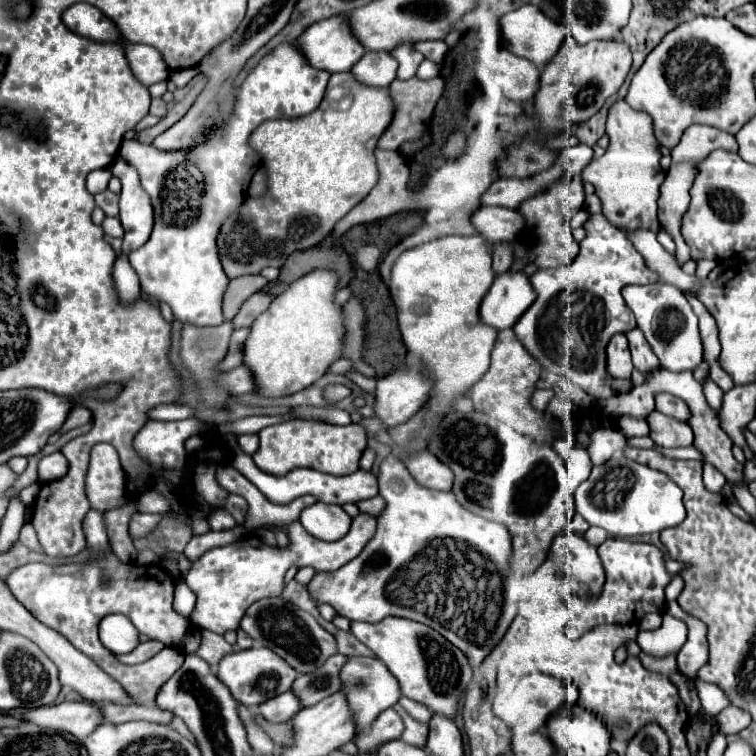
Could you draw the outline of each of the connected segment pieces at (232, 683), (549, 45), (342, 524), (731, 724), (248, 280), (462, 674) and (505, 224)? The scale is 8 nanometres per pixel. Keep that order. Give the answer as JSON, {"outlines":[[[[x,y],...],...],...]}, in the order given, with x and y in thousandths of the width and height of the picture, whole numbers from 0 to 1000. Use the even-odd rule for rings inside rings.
{"outlines":[[[[333,856],[317,864],[304,864],[291,874],[291,885],[288,885],[288,898],[296,901],[307,922],[325,935],[339,935],[341,930],[362,919],[378,917],[392,896],[394,888],[389,888],[389,882],[384,882],[370,866],[365,866],[354,856]]],[[[690,7],[690,9],[669,17],[661,25],[661,33],[664,33],[667,52],[669,52],[669,62],[680,73],[693,75],[693,78],[704,81],[706,86],[712,86],[712,91],[720,91],[722,83],[728,83],[728,78],[733,78],[746,49],[751,46],[749,36],[743,36],[743,33],[733,30],[730,25],[725,25],[722,20],[717,20],[717,15],[712,15],[712,9],[706,9],[706,7]]],[[[415,665],[397,679],[399,697],[426,716],[452,713],[463,700],[463,684],[455,679],[450,668]]],[[[960,935],[958,940],[952,940],[952,943],[947,946],[947,954],[950,954],[952,967],[955,967],[960,975],[966,975],[966,972],[979,970],[995,951],[992,951],[992,946],[989,946],[987,940],[979,940],[979,938],[974,938],[974,935]]],[[[320,364],[320,366],[312,366],[312,369],[304,369],[302,374],[302,382],[296,388],[296,398],[294,398],[294,414],[296,414],[296,422],[304,425],[317,403],[339,385],[344,385],[354,372],[347,366],[347,364]]],[[[511,816],[503,824],[479,824],[468,821],[463,835],[474,848],[479,848],[495,866],[511,877],[516,890],[529,903],[529,911],[537,922],[566,933],[569,940],[587,943],[601,948],[603,930],[624,898],[624,885],[614,864],[587,845],[579,835],[532,816]]],[[[635,274],[622,287],[622,295],[630,300],[632,311],[638,311],[646,324],[661,319],[677,319],[693,303],[690,284],[680,276],[667,274]]]]}

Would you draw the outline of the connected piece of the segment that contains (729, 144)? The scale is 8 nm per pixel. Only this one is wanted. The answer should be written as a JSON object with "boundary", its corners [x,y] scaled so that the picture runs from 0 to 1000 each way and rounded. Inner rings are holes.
{"boundary":[[[913,165],[897,189],[886,200],[889,216],[923,216],[929,213],[937,202],[958,197],[958,200],[976,200],[971,179],[952,173],[947,168],[934,168],[934,165]]]}

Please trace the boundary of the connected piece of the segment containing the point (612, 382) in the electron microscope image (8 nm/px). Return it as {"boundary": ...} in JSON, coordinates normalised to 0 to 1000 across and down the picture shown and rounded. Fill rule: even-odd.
{"boundary":[[[804,499],[804,509],[807,509],[807,515],[812,517],[812,520],[833,520],[836,515],[839,515],[839,507],[836,507],[836,501],[810,501],[810,499]]]}

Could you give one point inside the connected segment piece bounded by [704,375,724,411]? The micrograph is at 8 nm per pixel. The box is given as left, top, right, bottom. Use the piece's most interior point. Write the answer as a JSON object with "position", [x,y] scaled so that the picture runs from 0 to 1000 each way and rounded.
{"position":[943,520]}

